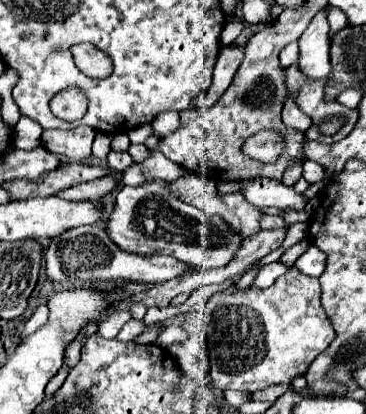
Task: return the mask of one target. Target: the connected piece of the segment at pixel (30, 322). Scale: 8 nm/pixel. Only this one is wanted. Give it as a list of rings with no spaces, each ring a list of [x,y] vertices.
[[[45,305],[37,307],[37,309],[33,311],[33,315],[31,315],[31,317],[27,319],[27,323],[25,323],[23,337],[27,337],[29,333],[33,333],[33,331],[37,331],[41,325],[45,325],[45,321],[47,321],[47,315],[49,315],[49,311],[47,311],[47,307],[45,307]]]

